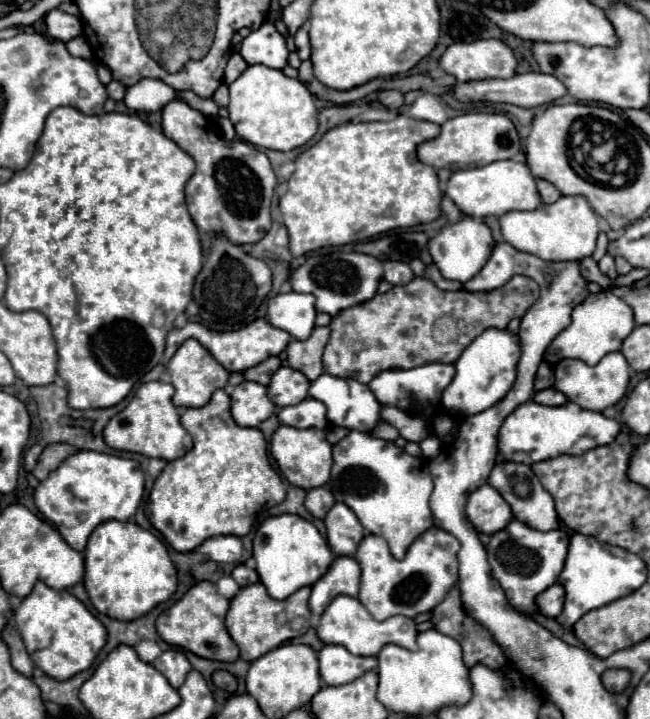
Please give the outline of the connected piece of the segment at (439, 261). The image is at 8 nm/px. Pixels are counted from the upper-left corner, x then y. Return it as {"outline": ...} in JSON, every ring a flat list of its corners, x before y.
{"outline":[[463,216,461,220,441,228,439,234,435,234,427,244,429,254,433,262,437,264,441,276,447,280,457,280,457,282,471,280,485,266,487,258,491,256,493,246,495,246,495,240,493,240,491,228,483,220,477,220,471,216]]}

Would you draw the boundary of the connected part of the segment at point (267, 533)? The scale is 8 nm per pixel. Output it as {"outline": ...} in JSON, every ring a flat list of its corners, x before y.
{"outline":[[279,514,265,518,253,538,255,570,267,594,275,600,289,598,295,590,317,582,333,562,333,552,319,530,297,514]]}

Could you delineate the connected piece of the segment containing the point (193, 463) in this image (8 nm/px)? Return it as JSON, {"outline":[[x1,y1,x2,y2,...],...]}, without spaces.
{"outline":[[215,390,215,394,205,406,183,410,181,424,191,434,193,448,185,456,167,462,167,466,155,480,153,490,149,494,145,514,151,520,153,528,157,528,167,540,167,544,177,552,191,552,207,538,219,536,219,534,245,536,251,530,257,512,283,502,287,494,287,488,281,476,269,464,267,442,261,430,237,426,231,418,229,404,231,400,225,394,225,390]]}

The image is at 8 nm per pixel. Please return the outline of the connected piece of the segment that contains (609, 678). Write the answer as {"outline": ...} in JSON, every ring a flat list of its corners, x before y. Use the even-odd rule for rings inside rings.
{"outline":[[607,670,607,674,603,674,603,684,607,686,607,690,615,690,615,692,621,692,627,682,629,682,629,676,625,670]]}

